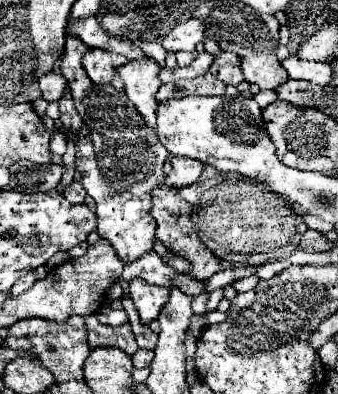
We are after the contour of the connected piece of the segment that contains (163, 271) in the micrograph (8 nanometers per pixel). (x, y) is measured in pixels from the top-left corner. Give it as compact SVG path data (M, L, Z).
M152 251L152 255L144 255L144 259L138 259L136 263L130 263L128 267L124 267L124 273L122 273L122 279L126 283L130 283L132 279L144 279L148 283L154 283L154 285L160 285L160 287L166 287L166 289L172 289L172 287L178 287L180 291L184 291L186 295L200 295L204 293L204 283L196 281L196 279L190 279L188 275L180 275L176 273L166 261L160 259L158 253Z

